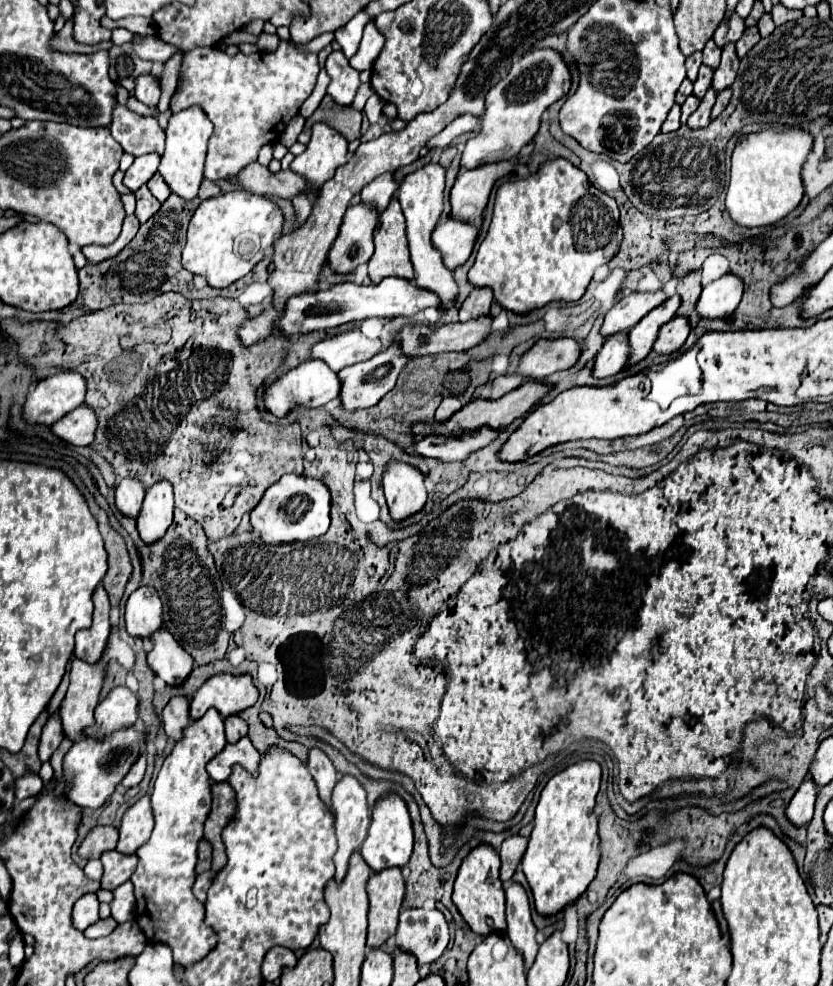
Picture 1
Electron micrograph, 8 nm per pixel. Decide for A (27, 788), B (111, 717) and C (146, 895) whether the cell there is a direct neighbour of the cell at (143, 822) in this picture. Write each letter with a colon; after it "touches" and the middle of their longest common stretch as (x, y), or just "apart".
A: apart
B: apart
C: touches (153, 823)

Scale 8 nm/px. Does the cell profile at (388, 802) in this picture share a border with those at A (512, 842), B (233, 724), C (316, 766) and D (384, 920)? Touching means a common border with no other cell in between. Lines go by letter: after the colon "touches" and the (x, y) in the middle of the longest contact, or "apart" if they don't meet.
A: apart
B: apart
C: apart
D: touches (387, 868)

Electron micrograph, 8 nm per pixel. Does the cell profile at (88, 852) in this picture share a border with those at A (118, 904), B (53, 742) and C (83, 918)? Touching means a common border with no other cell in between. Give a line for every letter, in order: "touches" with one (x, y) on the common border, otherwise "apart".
A: apart
B: apart
C: apart

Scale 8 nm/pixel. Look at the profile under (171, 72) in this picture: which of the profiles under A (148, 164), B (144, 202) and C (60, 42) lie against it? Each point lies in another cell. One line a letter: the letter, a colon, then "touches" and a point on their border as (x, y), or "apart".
A: apart
B: apart
C: apart

